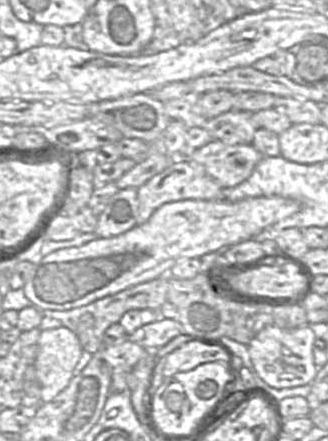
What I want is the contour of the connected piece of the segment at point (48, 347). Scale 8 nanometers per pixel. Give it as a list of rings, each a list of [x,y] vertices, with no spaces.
[[[66,327],[42,330],[38,339],[35,370],[41,385],[41,402],[51,401],[70,383],[82,355],[82,346],[74,332]]]

